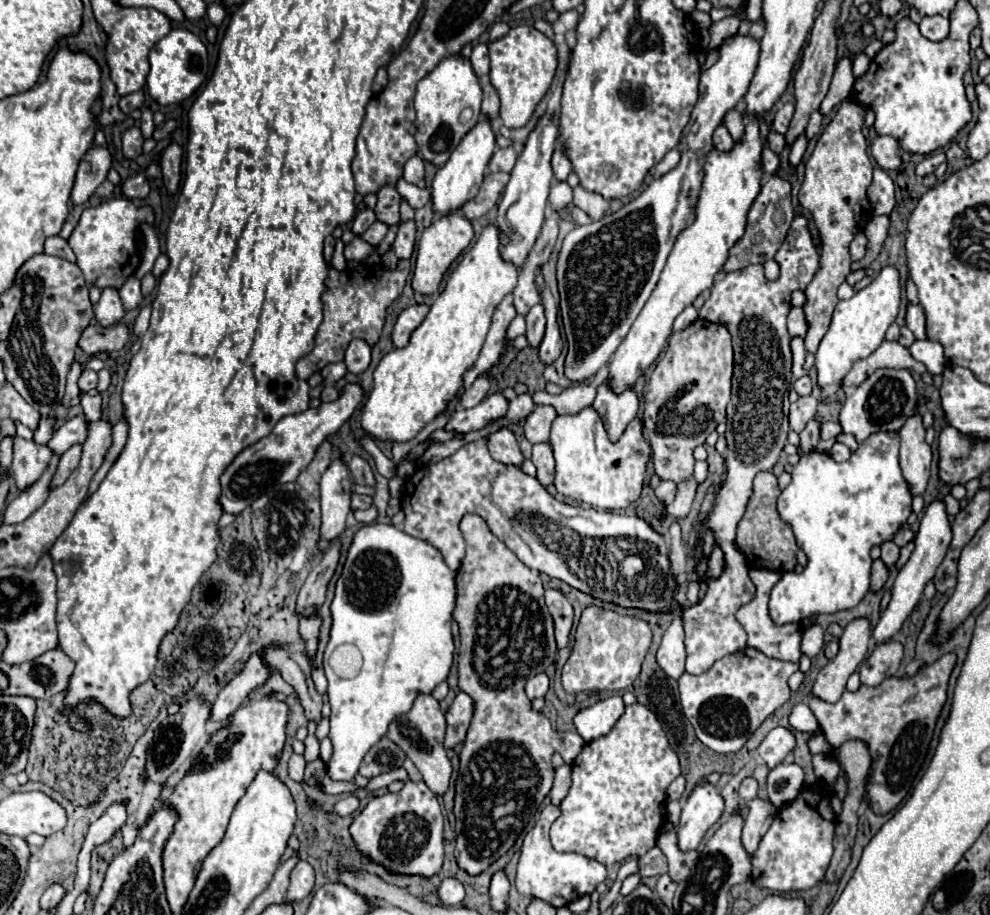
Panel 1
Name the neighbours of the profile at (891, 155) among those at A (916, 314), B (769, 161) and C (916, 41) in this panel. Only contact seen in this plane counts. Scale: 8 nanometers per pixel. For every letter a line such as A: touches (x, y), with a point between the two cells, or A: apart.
A: apart
B: apart
C: touches (894, 137)

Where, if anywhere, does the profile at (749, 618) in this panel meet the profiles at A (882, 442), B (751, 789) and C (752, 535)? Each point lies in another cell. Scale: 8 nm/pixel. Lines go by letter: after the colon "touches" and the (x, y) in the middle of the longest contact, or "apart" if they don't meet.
A: touches (768, 610)
B: apart
C: touches (766, 568)

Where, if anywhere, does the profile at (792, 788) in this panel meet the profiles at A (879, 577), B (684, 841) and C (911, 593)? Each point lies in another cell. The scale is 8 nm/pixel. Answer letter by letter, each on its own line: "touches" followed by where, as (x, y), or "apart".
A: apart
B: apart
C: apart

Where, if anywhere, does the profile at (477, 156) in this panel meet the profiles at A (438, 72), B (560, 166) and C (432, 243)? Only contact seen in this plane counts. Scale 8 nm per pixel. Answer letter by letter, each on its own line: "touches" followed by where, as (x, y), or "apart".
A: touches (459, 143)
B: apart
C: touches (450, 212)

